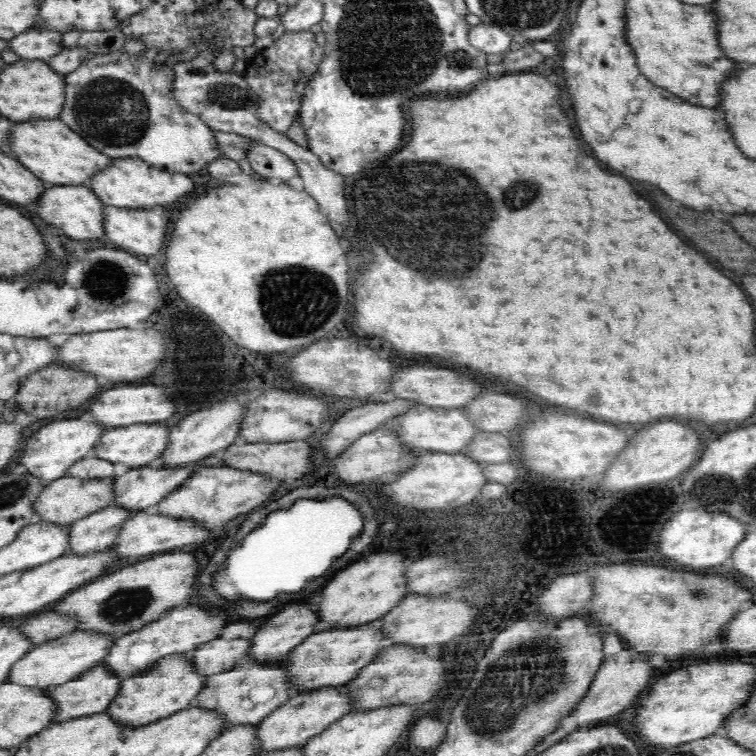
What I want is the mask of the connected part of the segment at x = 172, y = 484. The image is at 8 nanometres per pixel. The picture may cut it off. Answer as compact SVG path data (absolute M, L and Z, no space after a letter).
M158 465L130 469L122 476L117 476L111 482L112 507L118 507L129 513L149 512L177 486L186 480L197 468L190 472L160 471Z

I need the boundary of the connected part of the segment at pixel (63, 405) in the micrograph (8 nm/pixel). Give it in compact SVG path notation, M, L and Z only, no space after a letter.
M52 362L50 365L38 368L36 372L30 373L29 376L20 378L20 381L17 382L14 398L25 417L36 419L56 416L58 412L78 408L95 394L97 394L96 381L92 376L88 376L84 372L70 370L68 367Z

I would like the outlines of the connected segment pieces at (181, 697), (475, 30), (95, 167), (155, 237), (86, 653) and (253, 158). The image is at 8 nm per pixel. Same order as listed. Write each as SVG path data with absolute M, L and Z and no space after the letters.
M168 656L160 659L155 667L119 684L120 690L116 692L116 698L110 700L106 714L124 728L136 730L147 727L190 707L197 692L200 692L202 681L203 678L194 673L189 657Z
M482 22L472 27L469 41L486 54L502 54L510 51L512 35L498 25L490 26Z
M64 121L17 123L14 132L16 158L44 182L64 187L90 186L96 175L110 171L114 160L74 132Z
M107 206L107 238L112 244L140 256L156 256L162 252L170 234L170 214L164 208L152 212Z
M72 631L61 638L50 640L41 646L30 649L24 656L12 664L8 672L8 683L18 687L36 687L47 690L81 677L83 672L94 668L108 653L114 637L108 635L84 634L84 631Z
M256 144L252 154L248 154L251 167L256 172L256 177L275 183L288 182L290 178L300 178L299 165L295 159L268 146Z

